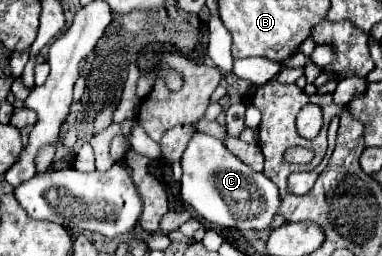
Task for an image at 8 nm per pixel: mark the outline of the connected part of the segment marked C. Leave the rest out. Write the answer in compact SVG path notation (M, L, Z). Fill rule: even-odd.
M196 132L182 156L182 168L182 200L204 220L236 230L272 230L272 222L282 202L278 186L266 178L264 172L252 170L230 154L222 140Z

